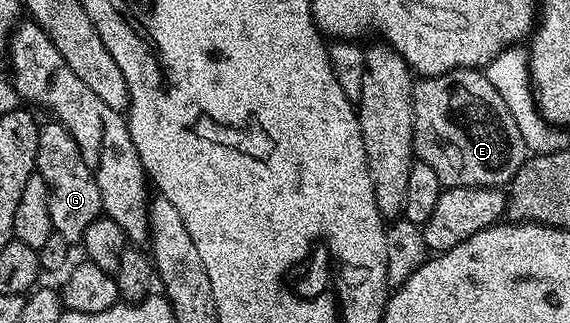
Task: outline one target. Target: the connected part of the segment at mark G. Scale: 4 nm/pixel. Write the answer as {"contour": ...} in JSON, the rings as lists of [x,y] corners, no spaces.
{"contour":[[[47,120],[38,130],[38,146],[36,147],[36,171],[48,183],[50,192],[50,214],[54,224],[54,232],[64,235],[71,243],[81,242],[93,221],[103,216],[100,187],[96,187],[96,179],[84,161],[84,155],[78,150],[76,139],[60,122]]]}

